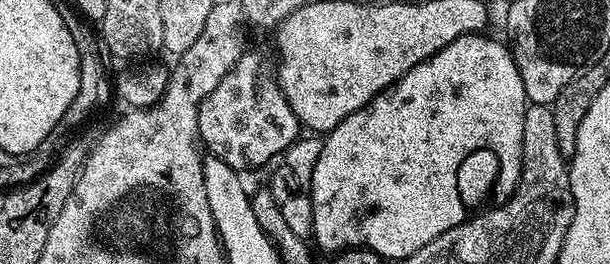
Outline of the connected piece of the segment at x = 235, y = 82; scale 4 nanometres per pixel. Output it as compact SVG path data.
M244 50L233 69L221 77L221 85L205 96L199 106L202 146L240 173L246 172L246 167L259 167L281 154L298 137L299 131L299 118L278 85L276 64L259 51Z

